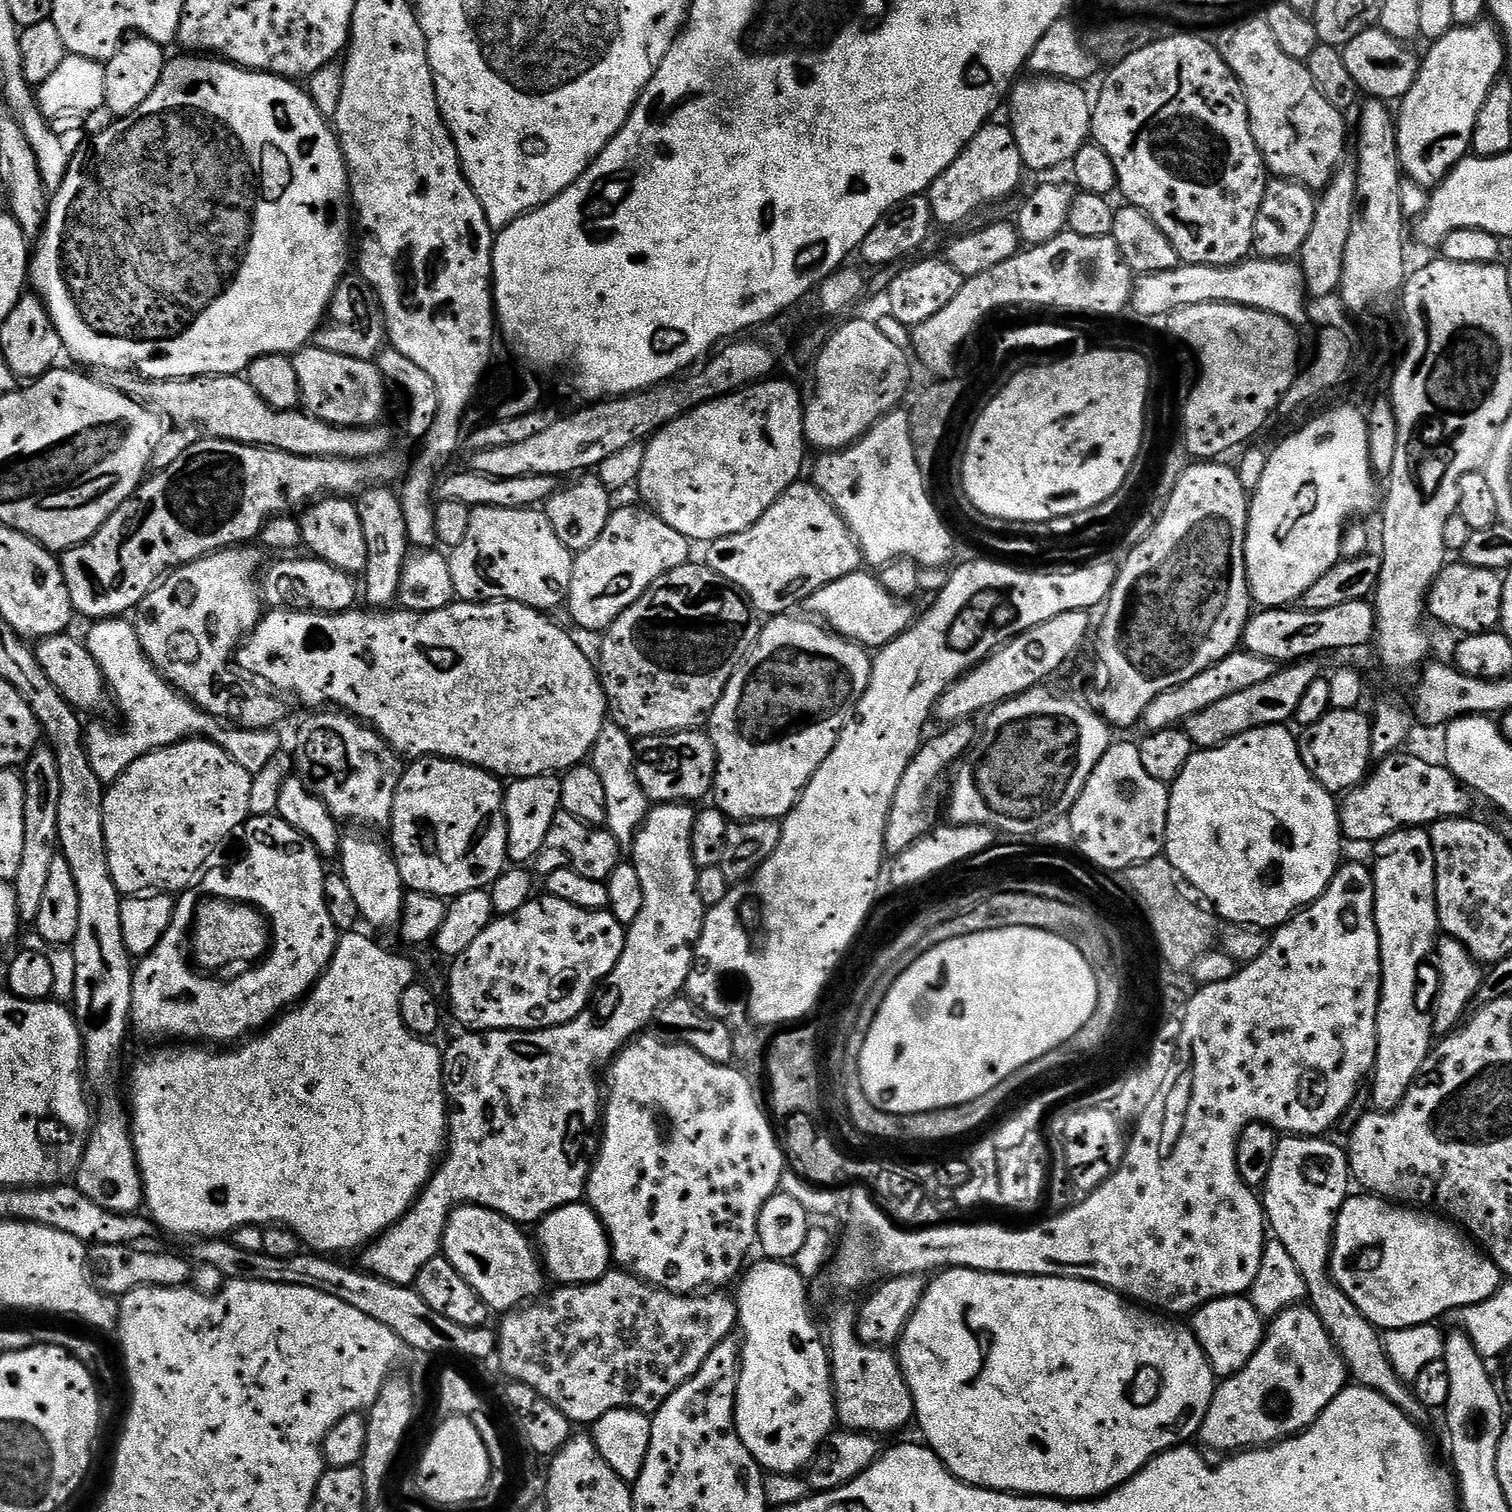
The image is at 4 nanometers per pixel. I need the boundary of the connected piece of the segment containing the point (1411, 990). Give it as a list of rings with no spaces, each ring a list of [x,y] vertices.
[[[1427,827],[1403,828],[1386,838],[1375,841],[1376,861],[1370,867],[1374,878],[1376,909],[1374,918],[1380,939],[1380,1001],[1376,1015],[1376,1067],[1370,1076],[1372,1084],[1371,1107],[1378,1112],[1393,1112],[1406,1098],[1414,1078],[1422,1070],[1428,1053],[1434,1047],[1433,1013],[1416,1001],[1416,983],[1420,980],[1420,963],[1433,955],[1441,935],[1438,906],[1436,905],[1436,863],[1432,833]]]

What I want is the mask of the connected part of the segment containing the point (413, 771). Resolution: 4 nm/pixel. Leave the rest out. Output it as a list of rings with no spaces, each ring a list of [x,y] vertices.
[[[442,756],[416,758],[409,764],[412,765],[403,769],[398,782],[390,821],[390,848],[405,889],[441,898],[487,889],[503,875],[509,863],[508,820],[504,816],[505,785],[485,768],[476,768],[460,760],[446,760]]]

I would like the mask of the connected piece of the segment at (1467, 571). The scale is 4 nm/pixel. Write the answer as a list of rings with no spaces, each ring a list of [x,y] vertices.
[[[1463,562],[1449,563],[1428,589],[1426,608],[1430,616],[1441,620],[1448,628],[1457,628],[1460,634],[1491,632],[1500,624],[1503,589],[1504,581],[1499,572],[1475,568]]]

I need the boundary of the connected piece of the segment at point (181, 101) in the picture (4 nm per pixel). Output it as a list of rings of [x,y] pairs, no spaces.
[[[180,54],[177,60],[169,59],[162,70],[162,78],[158,86],[154,86],[154,94],[138,106],[129,116],[113,119],[110,130],[102,130],[102,134],[91,137],[85,148],[71,153],[66,178],[62,178],[62,186],[51,193],[48,202],[48,217],[44,223],[44,231],[40,233],[34,244],[34,255],[30,260],[30,284],[35,295],[44,301],[50,314],[52,324],[64,343],[64,352],[72,355],[80,364],[88,368],[105,368],[108,372],[119,374],[135,374],[146,380],[185,380],[187,376],[235,376],[243,373],[258,358],[263,356],[287,356],[309,347],[310,341],[320,329],[328,304],[332,300],[334,290],[344,279],[348,268],[348,235],[354,232],[354,216],[350,211],[348,195],[348,167],[340,149],[340,141],[336,139],[333,125],[325,116],[318,114],[318,106],[309,98],[307,91],[299,83],[285,80],[282,76],[273,76],[271,72],[254,72],[247,68],[237,68],[219,58],[201,58],[196,54]]]

